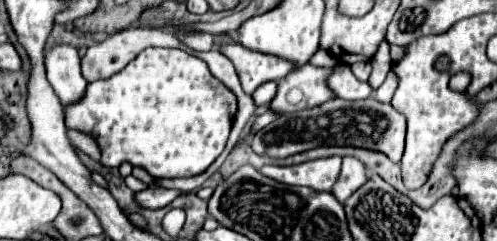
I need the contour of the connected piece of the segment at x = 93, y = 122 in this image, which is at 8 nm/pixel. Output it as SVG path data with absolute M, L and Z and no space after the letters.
M144 49L116 75L88 83L84 99L64 107L66 127L96 139L102 153L100 163L104 167L120 167L120 163L130 163L132 167L146 169L154 179L194 177L204 173L224 151L234 115L236 95L210 73L202 59L182 49Z

